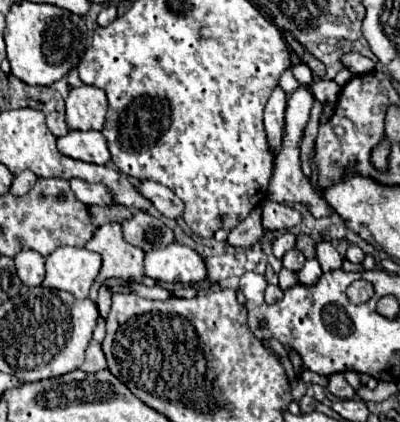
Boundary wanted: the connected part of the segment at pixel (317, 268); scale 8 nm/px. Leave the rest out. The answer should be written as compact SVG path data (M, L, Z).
M309 259L309 261L305 263L305 267L303 267L297 275L299 275L301 285L313 285L313 283L317 283L317 279L323 275L323 271L321 271L321 265L319 265L317 259Z

